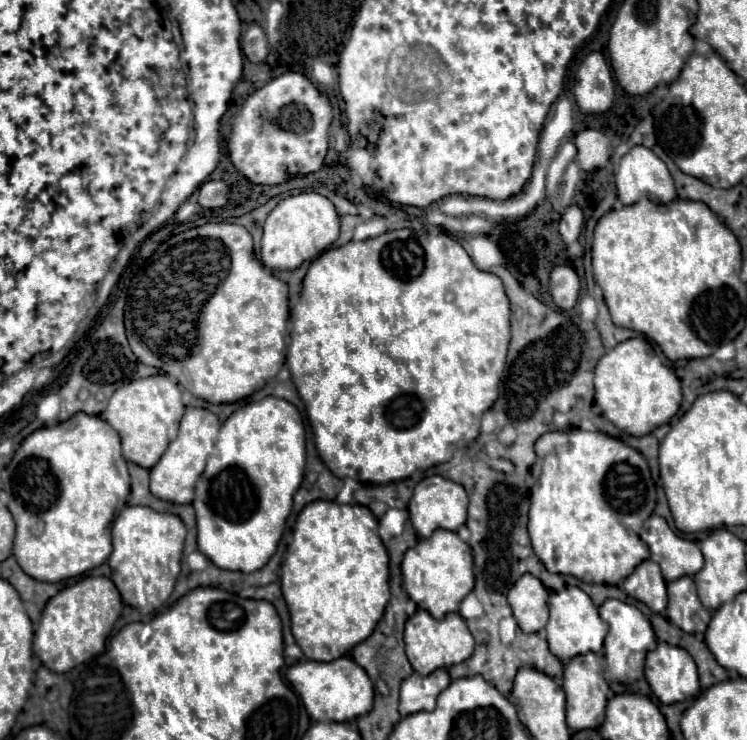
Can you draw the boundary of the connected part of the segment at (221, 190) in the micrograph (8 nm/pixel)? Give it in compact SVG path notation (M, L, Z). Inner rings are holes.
M208 180L199 189L200 206L204 208L220 208L226 204L226 184L220 180Z

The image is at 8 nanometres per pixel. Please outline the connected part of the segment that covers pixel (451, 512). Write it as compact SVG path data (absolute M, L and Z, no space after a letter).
M430 476L430 478L424 478L420 484L416 484L412 500L408 504L412 526L420 538L428 538L438 528L456 532L466 522L466 510L468 510L466 490L460 484L446 480L442 476Z

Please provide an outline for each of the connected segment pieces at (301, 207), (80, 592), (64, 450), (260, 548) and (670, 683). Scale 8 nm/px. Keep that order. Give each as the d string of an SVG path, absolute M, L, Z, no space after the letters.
M302 192L282 200L266 218L264 234L262 234L262 262L266 268L276 270L296 270L306 260L318 258L324 250L336 242L340 230L340 218L336 214L334 204L316 194L316 192Z
M88 576L74 586L60 590L42 610L40 626L34 634L34 654L40 662L56 674L68 672L74 666L98 656L106 648L112 626L122 612L122 598L110 578Z
M78 412L66 422L36 430L16 450L6 470L12 482L8 510L16 522L14 556L28 576L40 582L60 582L82 576L108 560L112 552L108 530L114 516L126 506L130 474L120 450L120 436L106 420Z
M266 396L266 398L262 398L260 402L250 402L250 404L242 406L242 408L238 408L238 410L222 424L220 434L214 438L214 444L212 444L212 448L210 448L210 452L208 452L204 472L200 474L198 484L196 484L196 486L194 484L194 494L196 487L196 498L194 498L192 506L194 506L194 512L196 512L196 524L198 524L198 548L200 548L218 568L240 570L240 572L254 572L254 570L260 570L260 568L270 560L270 556L276 552L276 546L278 546L278 542L280 542L280 538L282 538L282 532L284 532L284 526L286 526L286 518L288 518L288 514L290 514L290 510L292 510L292 498L294 498L296 490L300 488L300 482L302 482L302 476L304 476L305 463L304 424L302 424L302 416L300 416L300 412L296 410L296 406L292 406L290 402L286 402L286 400L282 400L282 398Z
M658 642L656 650L648 652L646 656L646 680L652 688L652 692L658 696L658 700L662 704L674 704L674 702L682 702L686 698L692 698L698 694L700 684L698 684L698 672L696 672L696 664L692 660L692 656L678 646L670 646L666 642Z

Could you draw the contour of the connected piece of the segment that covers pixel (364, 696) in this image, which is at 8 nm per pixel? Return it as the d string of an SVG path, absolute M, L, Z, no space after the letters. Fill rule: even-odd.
M338 658L332 662L298 662L286 670L286 680L300 694L306 712L316 722L350 722L372 710L374 686L364 668L352 658Z

